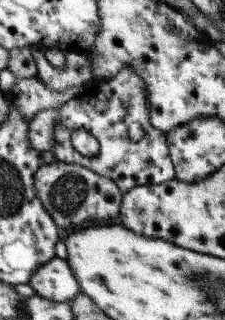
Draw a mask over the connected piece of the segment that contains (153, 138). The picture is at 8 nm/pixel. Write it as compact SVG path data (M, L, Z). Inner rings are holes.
M129 65L105 82L86 85L59 107L59 120L53 126L50 150L57 161L87 167L95 174L111 179L122 193L134 186L157 185L175 179L165 134L149 123L149 102L143 79ZM129 124L137 124L143 132L139 140L129 140ZM74 129L87 130L97 139L98 151L93 158L82 157L71 146L70 134Z

